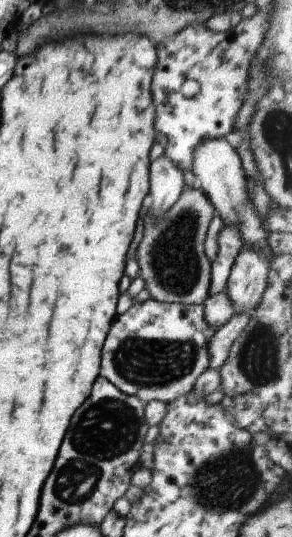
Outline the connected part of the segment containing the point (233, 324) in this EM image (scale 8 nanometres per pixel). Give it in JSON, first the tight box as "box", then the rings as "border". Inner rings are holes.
{"box":[209,313,250,370],"border":[[[240,313],[234,316],[219,329],[215,330],[209,342],[209,368],[219,370],[227,361],[230,349],[238,335],[246,328],[250,314]]]}

